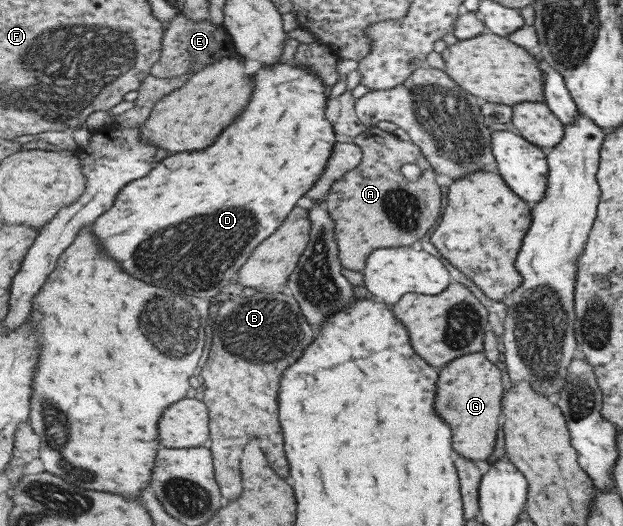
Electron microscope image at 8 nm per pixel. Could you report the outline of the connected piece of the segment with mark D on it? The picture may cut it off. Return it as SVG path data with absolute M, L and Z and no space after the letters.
M276 63L270 66L258 65L255 67L254 90L251 103L245 107L241 117L237 117L237 121L229 129L225 129L225 133L215 141L215 145L211 145L209 149L201 151L199 157L191 157L191 153L185 151L177 153L177 155L167 156L156 164L147 176L126 185L124 191L116 197L116 204L109 209L109 213L105 212L103 216L95 221L93 230L100 237L104 252L109 253L113 259L121 261L121 265L125 265L125 269L129 269L129 273L133 273L135 277L141 277L143 281L149 281L149 283L159 287L159 261L161 261L161 287L175 289L178 293L192 295L204 300L219 295L221 289L227 287L235 279L235 275L247 263L247 259L251 257L253 251L256 251L256 247L280 228L279 225L284 223L297 207L297 201L301 197L306 197L307 193L312 191L320 180L319 177L328 168L329 160L332 159L334 149L336 149L338 137L335 135L334 123L331 123L325 117L329 87L324 85L324 79L305 66Z

